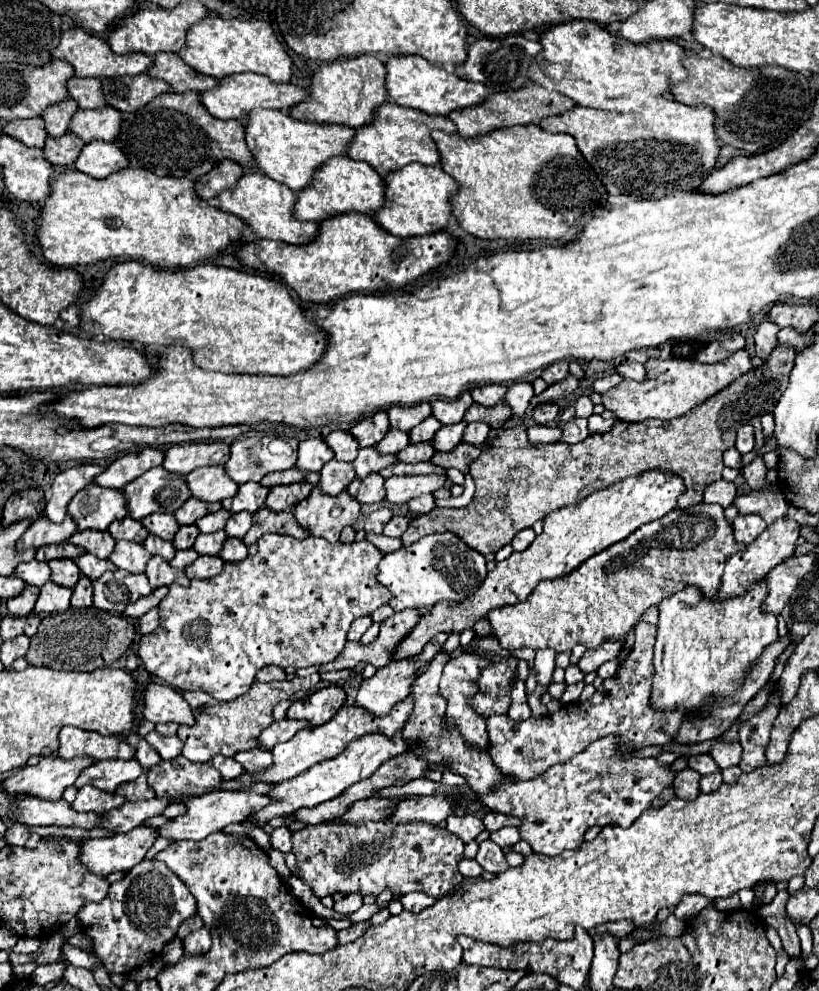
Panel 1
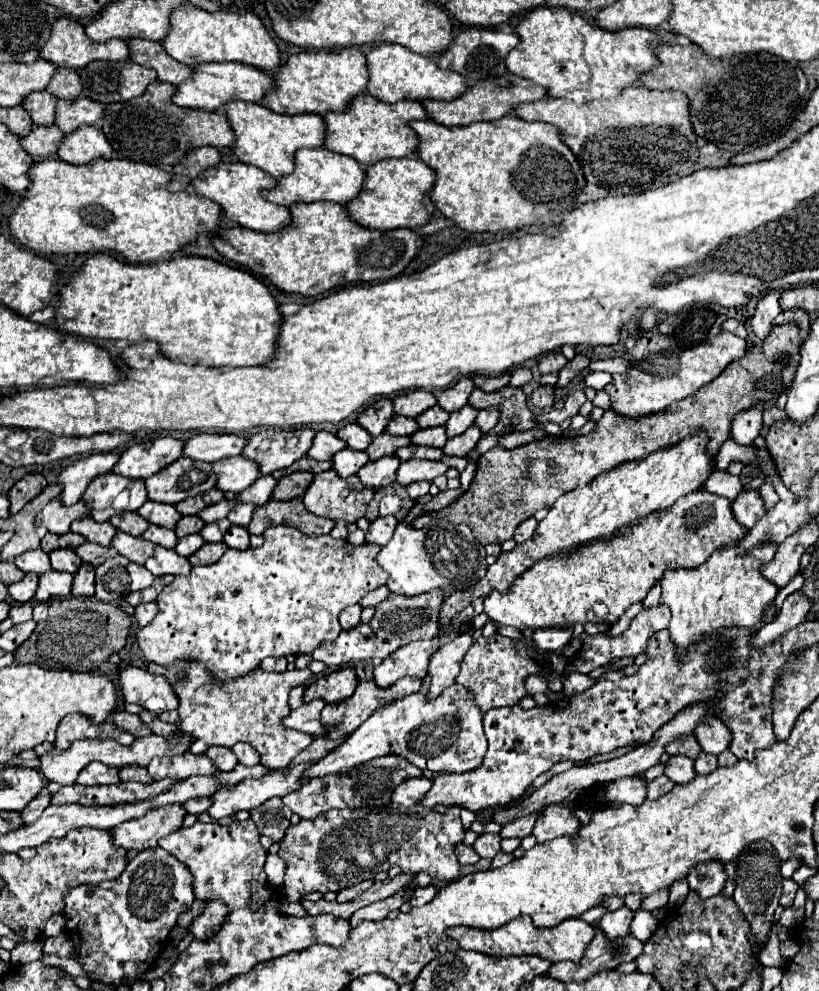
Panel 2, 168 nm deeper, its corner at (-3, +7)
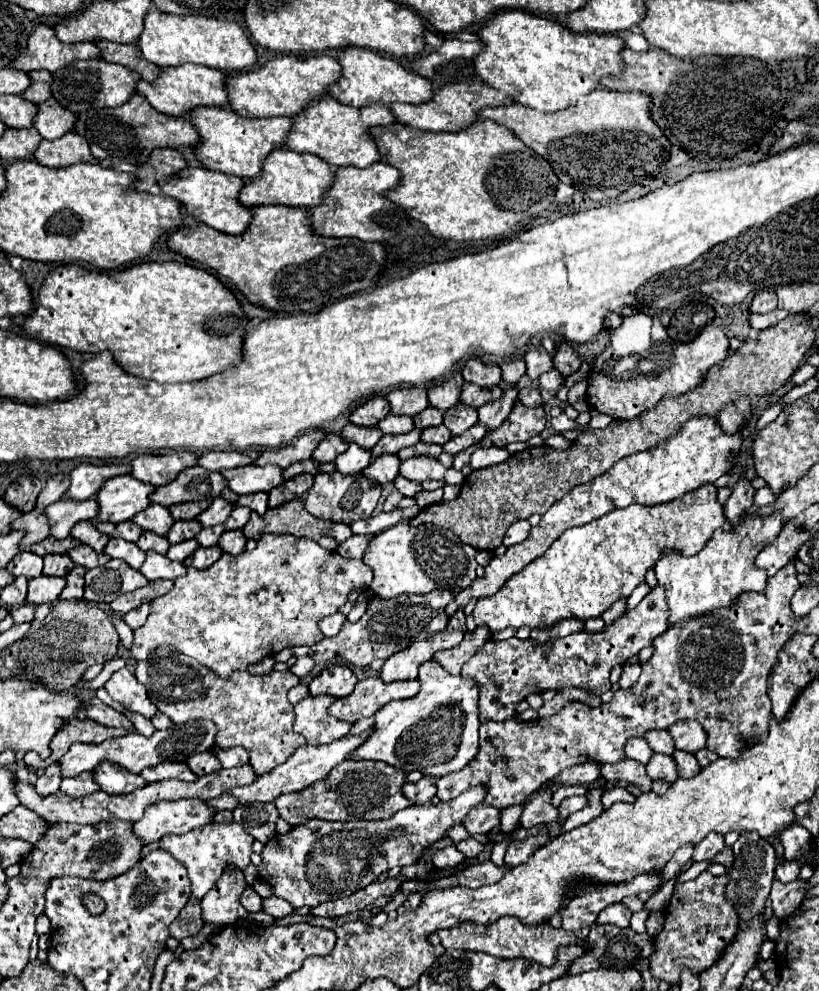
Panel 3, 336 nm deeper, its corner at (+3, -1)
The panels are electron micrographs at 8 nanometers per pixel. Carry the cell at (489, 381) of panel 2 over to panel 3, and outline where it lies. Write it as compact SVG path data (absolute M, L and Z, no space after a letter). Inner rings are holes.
M467 360L463 368L463 378L471 384L477 384L479 388L493 388L501 384L501 368L495 364L483 364L479 360Z

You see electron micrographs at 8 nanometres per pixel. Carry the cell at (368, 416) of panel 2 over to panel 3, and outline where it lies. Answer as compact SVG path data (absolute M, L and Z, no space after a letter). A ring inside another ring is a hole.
M379 396L379 398L367 400L367 402L361 404L359 408L355 408L355 410L351 412L349 420L351 420L355 426L373 428L373 426L377 426L377 422L383 420L387 414L389 414L387 398L385 398L385 396Z

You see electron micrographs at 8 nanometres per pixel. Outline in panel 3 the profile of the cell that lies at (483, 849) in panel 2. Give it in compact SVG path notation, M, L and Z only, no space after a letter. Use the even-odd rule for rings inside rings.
M467 838L467 840L457 844L457 850L461 850L467 860L475 860L485 850L485 844L481 844L481 842L473 840L473 838Z

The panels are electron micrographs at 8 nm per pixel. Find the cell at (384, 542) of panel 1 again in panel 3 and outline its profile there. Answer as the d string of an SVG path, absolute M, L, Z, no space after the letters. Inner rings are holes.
M291 500L279 508L269 508L263 516L251 512L251 518L245 524L245 528L263 528L263 534L271 532L271 528L277 530L281 528L281 530L293 530L289 532L293 536L305 536L311 540L319 540L321 536L331 536L337 542L349 540L353 536L351 528L325 528L325 520L317 520L317 518L305 520L305 506L301 500Z

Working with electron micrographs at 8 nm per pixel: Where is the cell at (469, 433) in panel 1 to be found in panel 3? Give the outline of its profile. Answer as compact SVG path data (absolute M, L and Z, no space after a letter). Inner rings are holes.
M507 388L503 392L501 400L495 400L491 404L485 404L483 408L479 408L479 424L485 426L487 430L495 430L503 424L503 420L509 416L513 402L517 400L517 388Z

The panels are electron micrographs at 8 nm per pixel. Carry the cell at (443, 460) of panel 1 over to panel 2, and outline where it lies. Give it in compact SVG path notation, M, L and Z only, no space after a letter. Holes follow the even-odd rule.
M471 426L461 436L449 438L447 444L445 444L445 448L443 448L443 452L447 456L467 456L467 452L475 448L475 444L479 442L479 438L481 438L481 430L477 426Z

